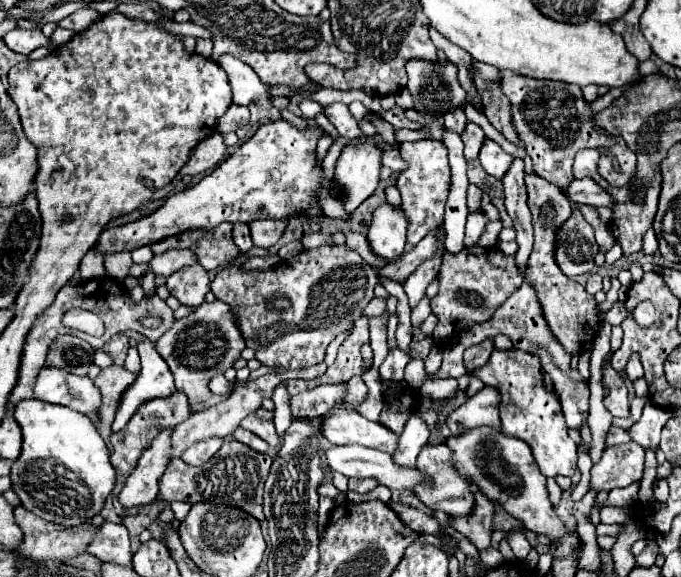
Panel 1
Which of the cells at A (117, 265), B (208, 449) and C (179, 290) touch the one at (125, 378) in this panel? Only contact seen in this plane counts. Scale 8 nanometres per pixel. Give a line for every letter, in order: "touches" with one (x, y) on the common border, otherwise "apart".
A: apart
B: apart
C: apart

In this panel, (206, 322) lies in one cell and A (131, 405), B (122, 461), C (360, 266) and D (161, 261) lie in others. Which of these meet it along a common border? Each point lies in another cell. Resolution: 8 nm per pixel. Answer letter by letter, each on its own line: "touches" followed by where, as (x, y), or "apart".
A: touches (166, 364)
B: touches (185, 395)
C: touches (234, 319)
D: apart

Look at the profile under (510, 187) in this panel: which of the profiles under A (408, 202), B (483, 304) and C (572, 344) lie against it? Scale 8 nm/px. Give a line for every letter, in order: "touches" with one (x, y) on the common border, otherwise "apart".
A: apart
B: touches (517, 267)
C: touches (531, 224)

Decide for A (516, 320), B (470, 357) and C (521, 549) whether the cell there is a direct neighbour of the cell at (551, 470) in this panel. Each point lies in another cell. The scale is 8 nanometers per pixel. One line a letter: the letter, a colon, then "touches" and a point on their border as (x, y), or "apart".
A: touches (534, 353)
B: touches (484, 364)
C: apart

